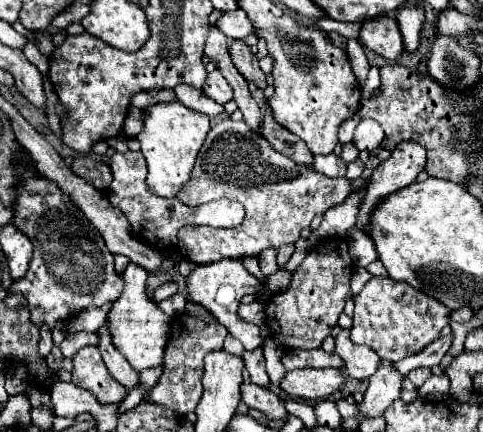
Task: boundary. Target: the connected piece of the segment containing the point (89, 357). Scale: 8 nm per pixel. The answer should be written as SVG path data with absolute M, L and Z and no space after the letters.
M82 347L74 357L74 369L72 369L72 383L76 383L82 389L88 389L96 395L98 403L102 405L112 405L124 401L128 395L126 389L112 379L108 373L98 347Z

